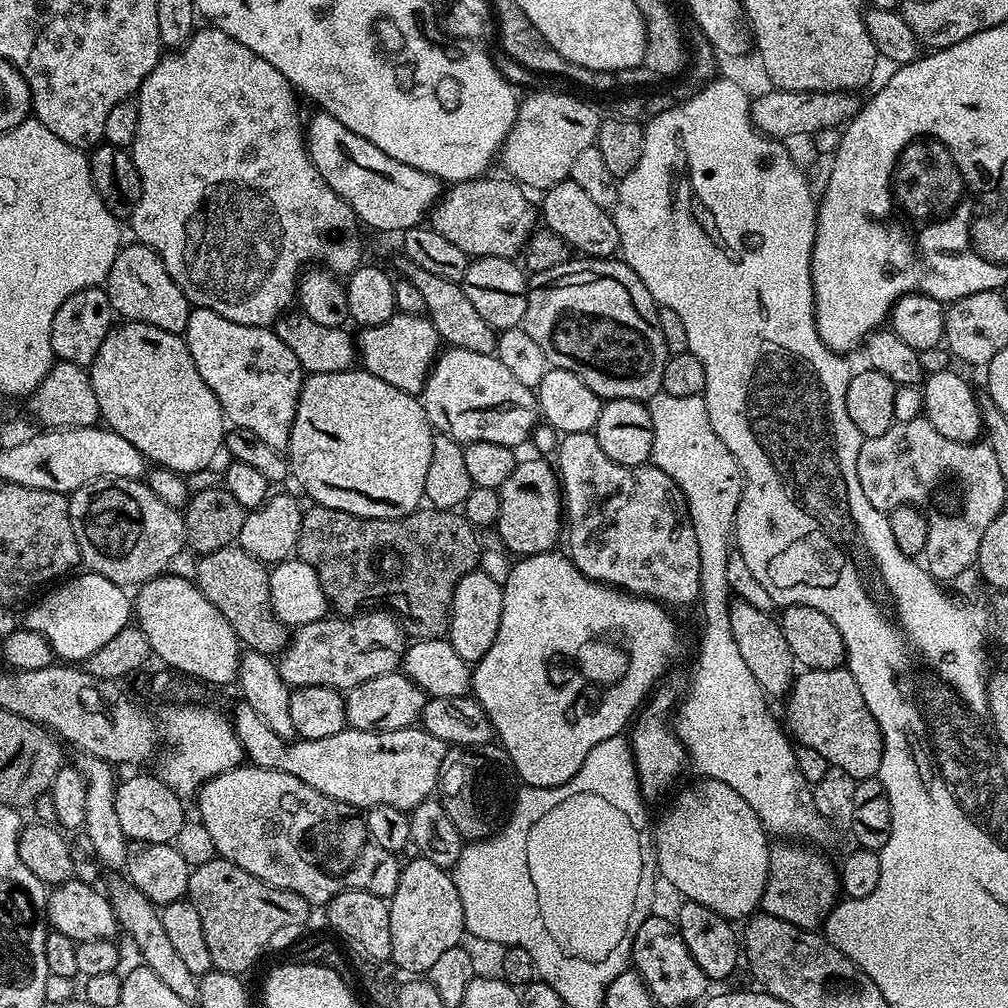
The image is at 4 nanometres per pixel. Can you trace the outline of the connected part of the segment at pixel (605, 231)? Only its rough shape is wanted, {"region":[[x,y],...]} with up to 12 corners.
{"region":[[566,179],[543,223],[584,258],[617,255],[613,213]]}

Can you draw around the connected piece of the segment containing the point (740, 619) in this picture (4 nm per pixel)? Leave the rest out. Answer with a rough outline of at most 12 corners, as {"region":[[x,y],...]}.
{"region":[[733,599],[730,634],[765,696],[787,697],[798,665],[779,619]]}

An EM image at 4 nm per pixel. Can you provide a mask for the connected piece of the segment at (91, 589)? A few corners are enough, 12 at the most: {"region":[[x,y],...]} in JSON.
{"region":[[84,570],[53,587],[22,624],[61,661],[87,662],[134,604]]}

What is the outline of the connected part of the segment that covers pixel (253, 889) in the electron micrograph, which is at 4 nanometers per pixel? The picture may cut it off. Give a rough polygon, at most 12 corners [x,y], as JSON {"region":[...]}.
{"region":[[217,858],[188,895],[218,972],[305,935],[298,894]]}

